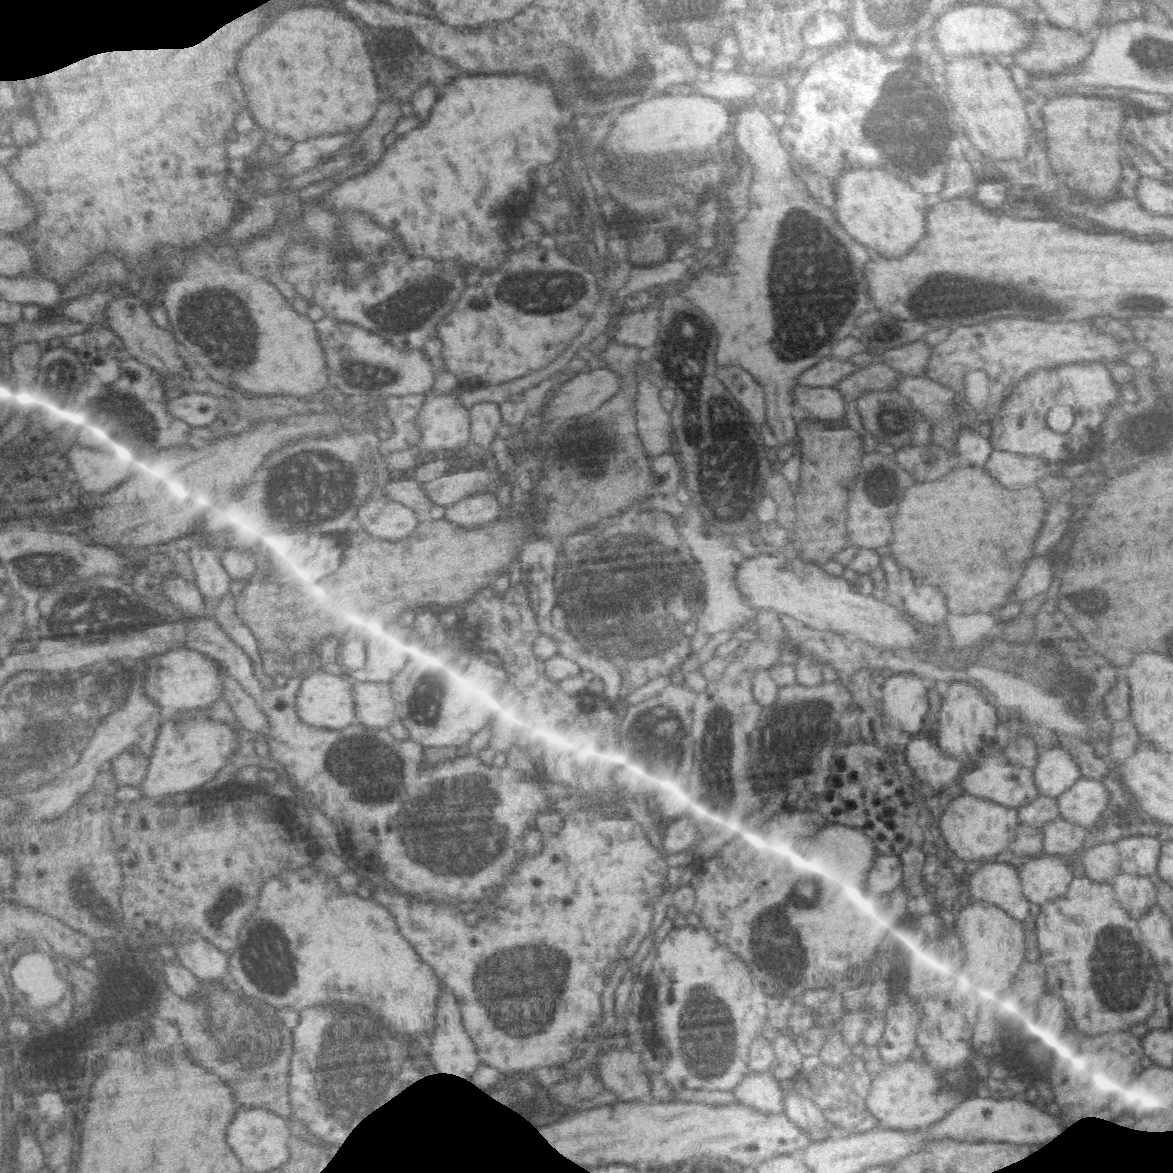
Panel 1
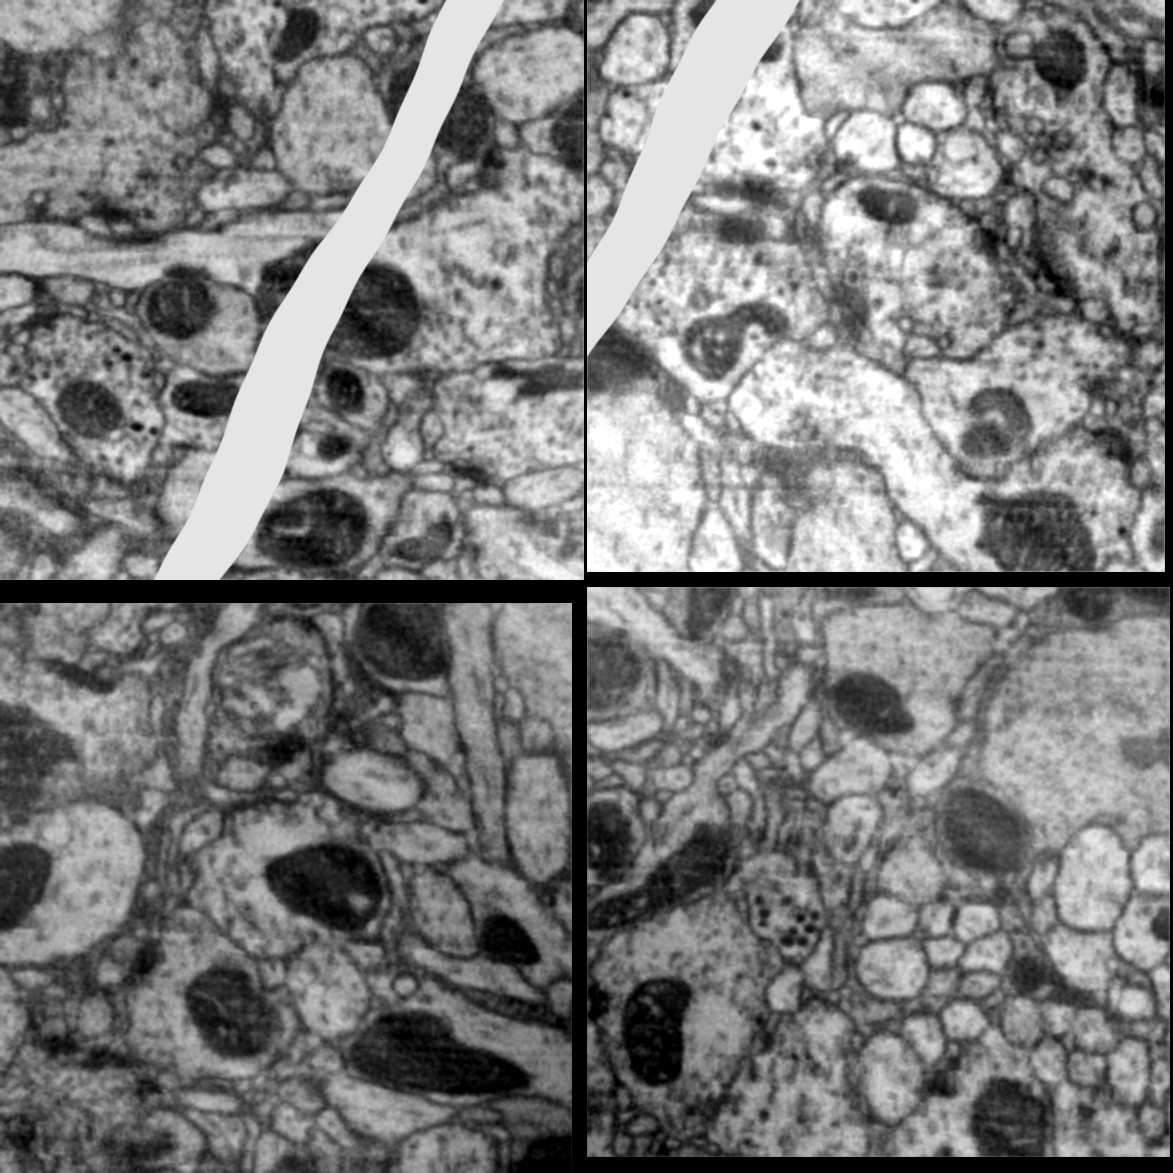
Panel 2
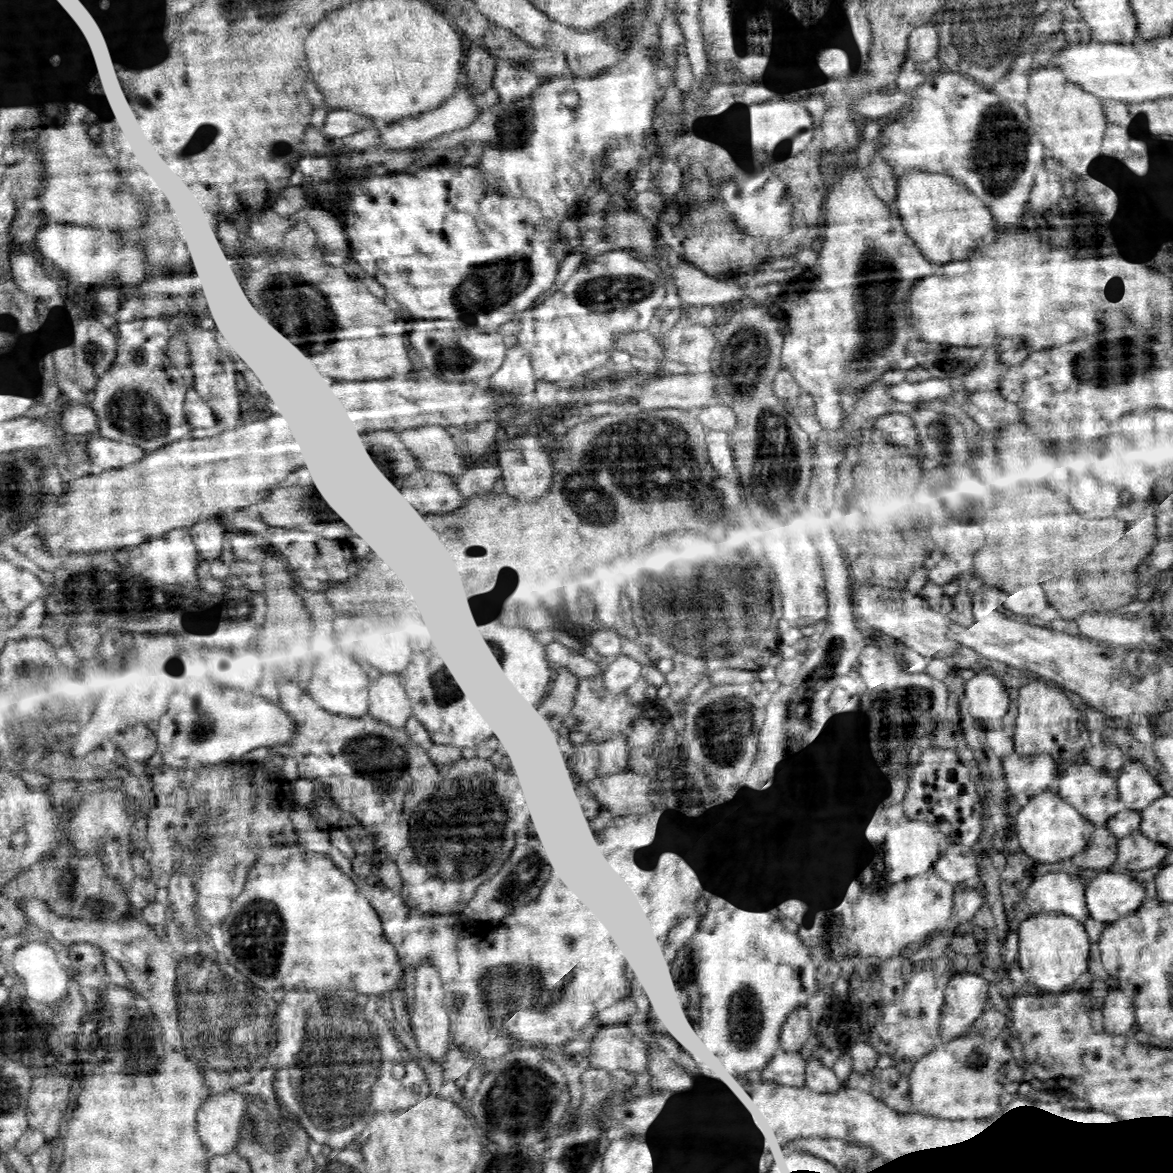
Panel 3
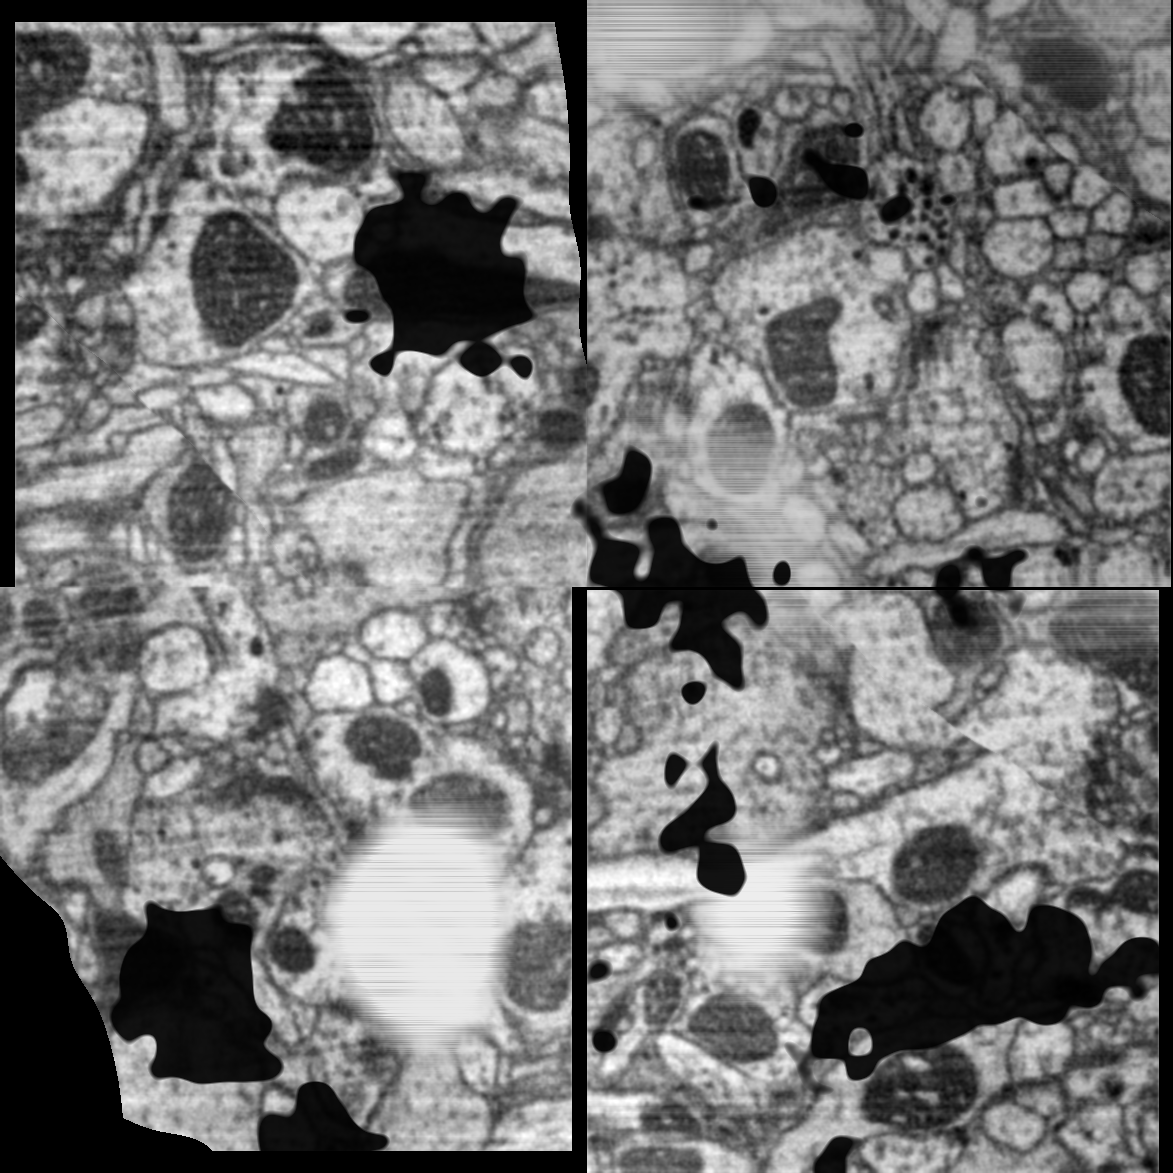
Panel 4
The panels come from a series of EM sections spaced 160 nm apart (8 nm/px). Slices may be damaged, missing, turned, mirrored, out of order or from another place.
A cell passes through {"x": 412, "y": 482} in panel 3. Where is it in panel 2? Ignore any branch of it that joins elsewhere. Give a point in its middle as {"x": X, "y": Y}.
{"x": 988, "y": 0}

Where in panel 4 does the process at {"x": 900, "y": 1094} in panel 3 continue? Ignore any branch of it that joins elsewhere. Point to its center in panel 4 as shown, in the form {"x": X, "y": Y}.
{"x": 864, "y": 495}

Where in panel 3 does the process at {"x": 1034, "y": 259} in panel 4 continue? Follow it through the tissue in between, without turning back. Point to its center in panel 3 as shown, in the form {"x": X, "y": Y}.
{"x": 1049, "y": 830}

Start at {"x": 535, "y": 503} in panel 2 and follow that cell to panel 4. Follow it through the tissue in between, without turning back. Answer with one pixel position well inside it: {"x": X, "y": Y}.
{"x": 32, "y": 429}

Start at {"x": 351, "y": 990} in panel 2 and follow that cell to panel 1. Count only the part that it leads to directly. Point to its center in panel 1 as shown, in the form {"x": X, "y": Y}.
{"x": 886, "y": 215}

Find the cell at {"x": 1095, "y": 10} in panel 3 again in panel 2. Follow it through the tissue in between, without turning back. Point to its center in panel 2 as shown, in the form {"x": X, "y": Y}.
{"x": 428, "y": 723}

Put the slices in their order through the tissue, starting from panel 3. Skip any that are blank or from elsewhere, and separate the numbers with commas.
3, 1, 4, 2

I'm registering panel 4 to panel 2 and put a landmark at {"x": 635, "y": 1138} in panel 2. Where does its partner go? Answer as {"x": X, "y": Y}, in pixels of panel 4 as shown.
{"x": 799, "y": 470}

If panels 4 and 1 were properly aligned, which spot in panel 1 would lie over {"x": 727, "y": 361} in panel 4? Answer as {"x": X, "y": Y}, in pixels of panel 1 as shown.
{"x": 699, "y": 956}

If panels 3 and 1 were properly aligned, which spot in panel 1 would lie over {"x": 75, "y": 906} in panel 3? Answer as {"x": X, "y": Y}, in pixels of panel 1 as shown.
{"x": 75, "y": 929}

